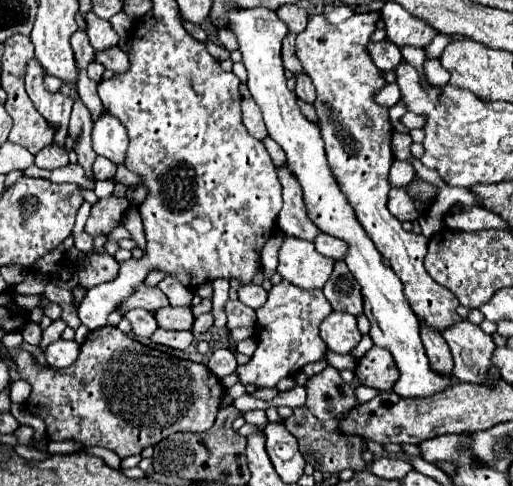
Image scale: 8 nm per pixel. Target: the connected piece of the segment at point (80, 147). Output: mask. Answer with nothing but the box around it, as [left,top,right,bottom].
[70,100,96,182]

